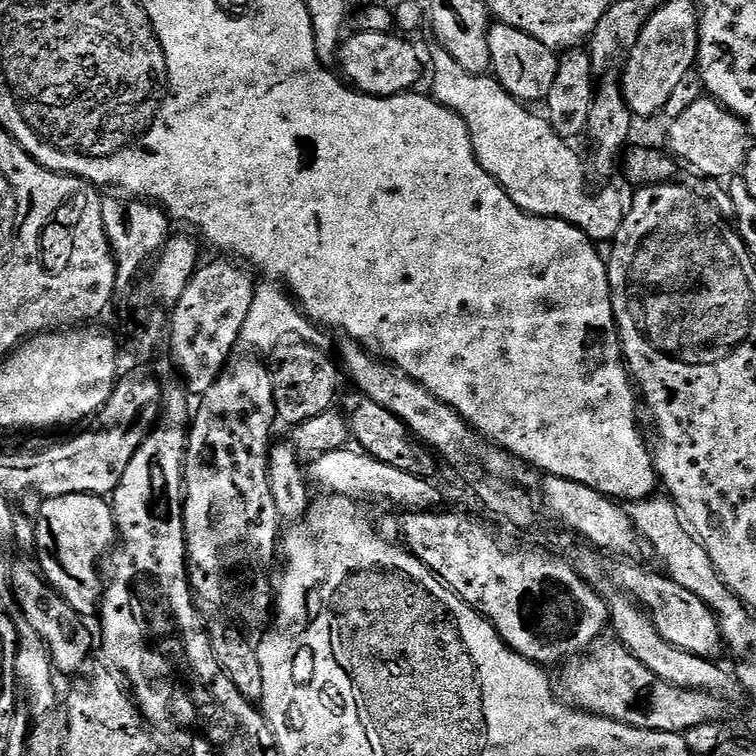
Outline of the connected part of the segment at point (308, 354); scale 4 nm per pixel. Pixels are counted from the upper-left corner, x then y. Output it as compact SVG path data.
M299 342L285 343L283 347L281 347L279 351L275 353L274 359L276 359L276 364L273 363L271 365L272 381L274 382L274 402L276 403L277 417L279 417L279 419L283 421L283 423L285 420L285 422L288 423L288 426L295 426L297 424L301 424L302 422L306 422L310 418L318 418L318 414L329 411L329 409L331 409L333 405L335 405L332 403L334 403L336 400L336 368L338 372L338 364L335 359L333 359L334 361L332 361L331 358L328 357L328 355L329 353L327 351L318 349L312 344L301 344Z

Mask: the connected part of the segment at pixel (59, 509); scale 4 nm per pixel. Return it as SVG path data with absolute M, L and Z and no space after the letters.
M70 494L44 500L36 525L38 567L45 580L74 610L85 618L95 617L102 601L100 559L118 540L111 503L102 496Z

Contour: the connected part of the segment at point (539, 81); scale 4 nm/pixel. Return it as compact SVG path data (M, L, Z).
M499 22L489 27L488 41L492 58L490 72L495 80L518 101L547 101L550 86L554 86L554 78L560 65L557 53L542 42L538 42L538 38L530 38L530 34Z

